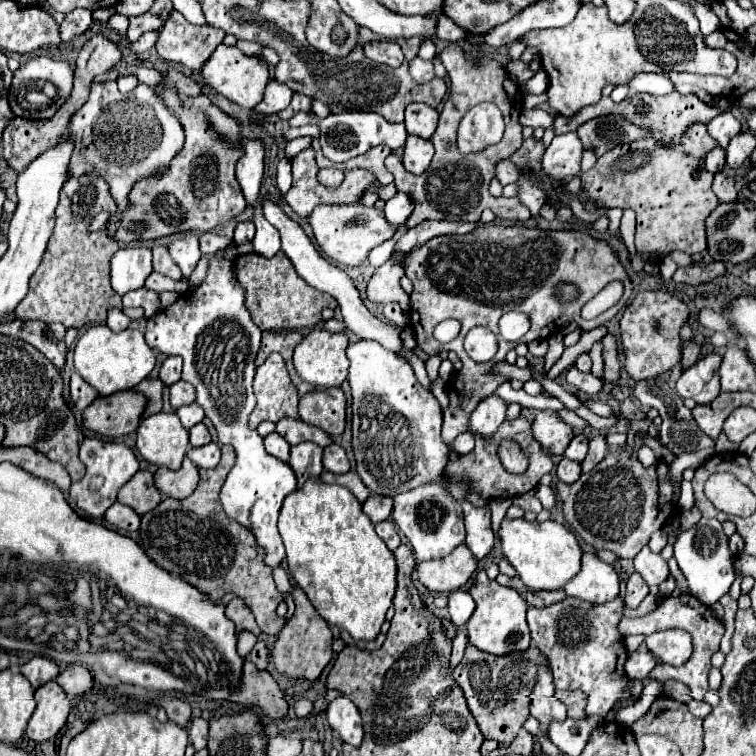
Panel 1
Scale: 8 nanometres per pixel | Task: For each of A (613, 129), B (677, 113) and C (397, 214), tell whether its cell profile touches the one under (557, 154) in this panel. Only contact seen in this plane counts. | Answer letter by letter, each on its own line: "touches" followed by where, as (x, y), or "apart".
A: touches (580, 140)
B: touches (565, 132)
C: apart

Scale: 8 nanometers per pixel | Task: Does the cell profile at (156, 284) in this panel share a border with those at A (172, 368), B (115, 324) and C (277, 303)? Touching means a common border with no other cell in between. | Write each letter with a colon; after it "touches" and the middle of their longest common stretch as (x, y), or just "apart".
A: apart
B: apart
C: apart

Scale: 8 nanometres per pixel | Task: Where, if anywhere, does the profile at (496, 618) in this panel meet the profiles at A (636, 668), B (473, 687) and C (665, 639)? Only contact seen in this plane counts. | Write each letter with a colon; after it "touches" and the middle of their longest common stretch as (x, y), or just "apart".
A: apart
B: touches (498, 655)
C: apart

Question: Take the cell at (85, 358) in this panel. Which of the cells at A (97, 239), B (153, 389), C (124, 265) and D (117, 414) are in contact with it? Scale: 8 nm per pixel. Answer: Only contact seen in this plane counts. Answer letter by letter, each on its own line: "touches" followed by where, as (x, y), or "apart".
A: touches (96, 323)
B: touches (140, 382)
C: apart
D: touches (116, 392)

